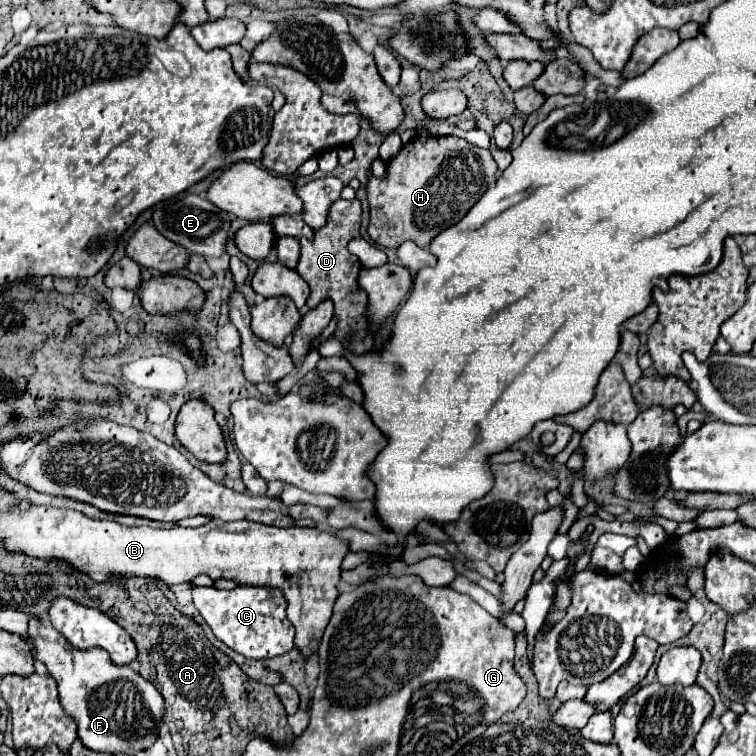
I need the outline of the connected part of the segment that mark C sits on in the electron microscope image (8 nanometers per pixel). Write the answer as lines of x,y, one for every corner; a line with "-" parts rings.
212,586
192,588
194,606
204,616
216,638
246,658
262,660
286,654
294,648
292,622
286,618
286,602
280,590
272,588
234,588
218,590

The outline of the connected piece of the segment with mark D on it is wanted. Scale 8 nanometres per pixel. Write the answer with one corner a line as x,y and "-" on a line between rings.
338,200
330,208
328,226
324,230
318,230
312,240
302,238
302,256
298,262
298,274
308,282
310,286
310,298
308,308
316,308
324,300
332,300
336,308
336,332
334,336
344,342
352,354
364,354
372,350
374,340
372,334
366,330
364,322
364,306
366,306
366,294
358,286
358,272
360,272
360,260
348,252
348,242
352,238
360,236
360,222
362,222
362,206
360,200

